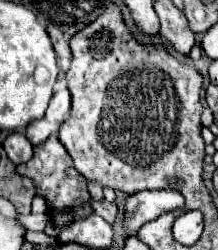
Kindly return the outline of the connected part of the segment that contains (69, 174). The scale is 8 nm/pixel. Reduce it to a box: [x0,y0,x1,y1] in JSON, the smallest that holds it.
[17,136,93,218]

